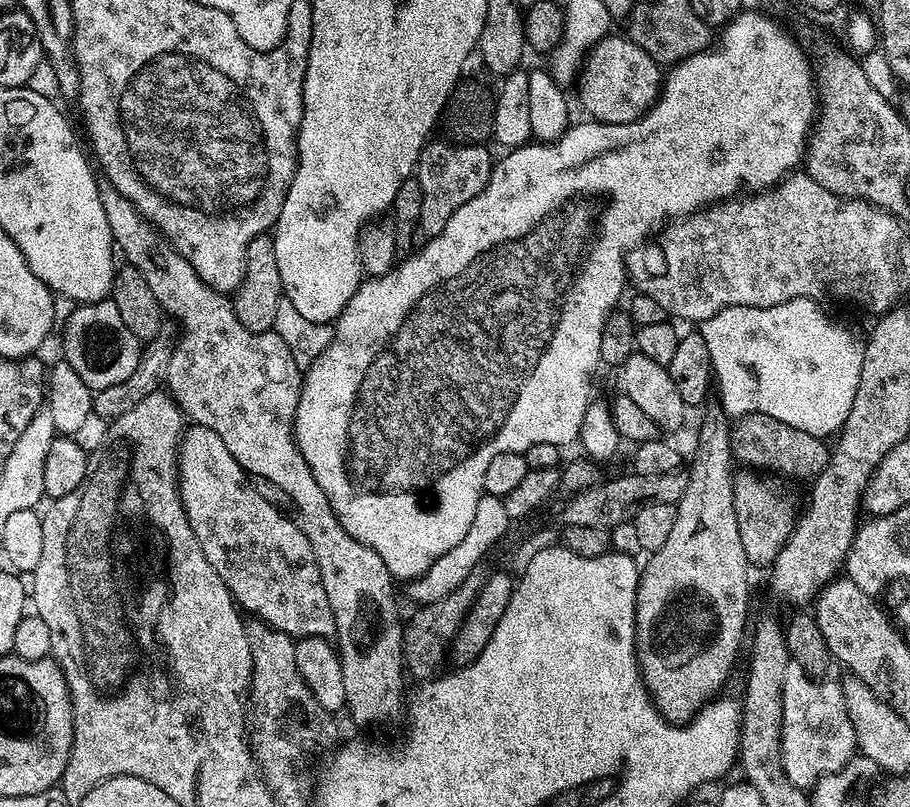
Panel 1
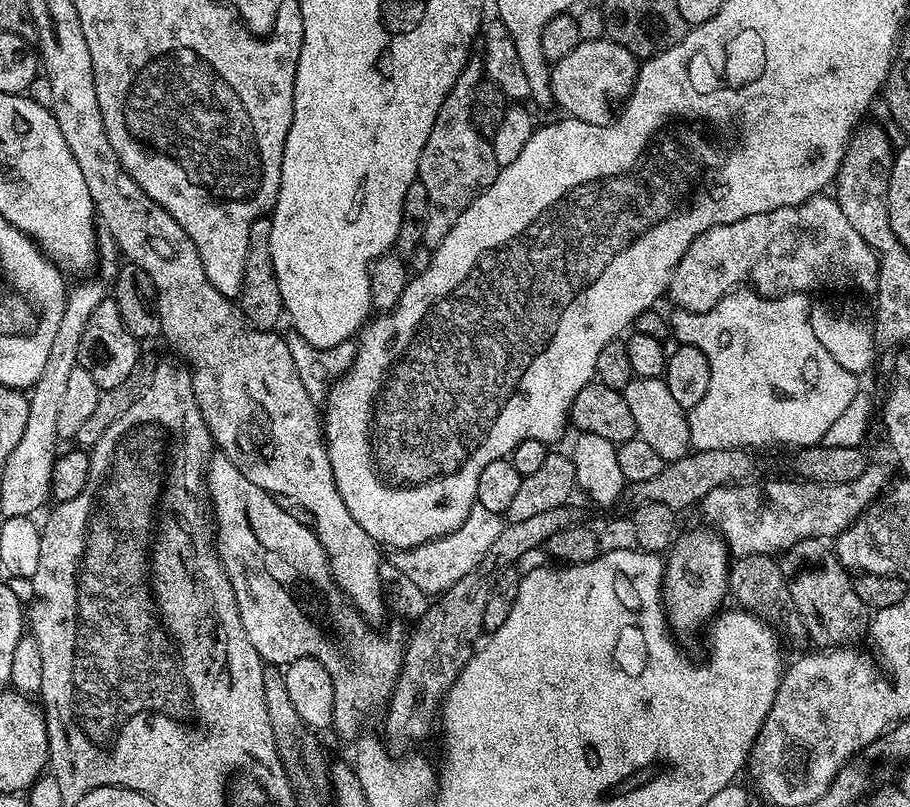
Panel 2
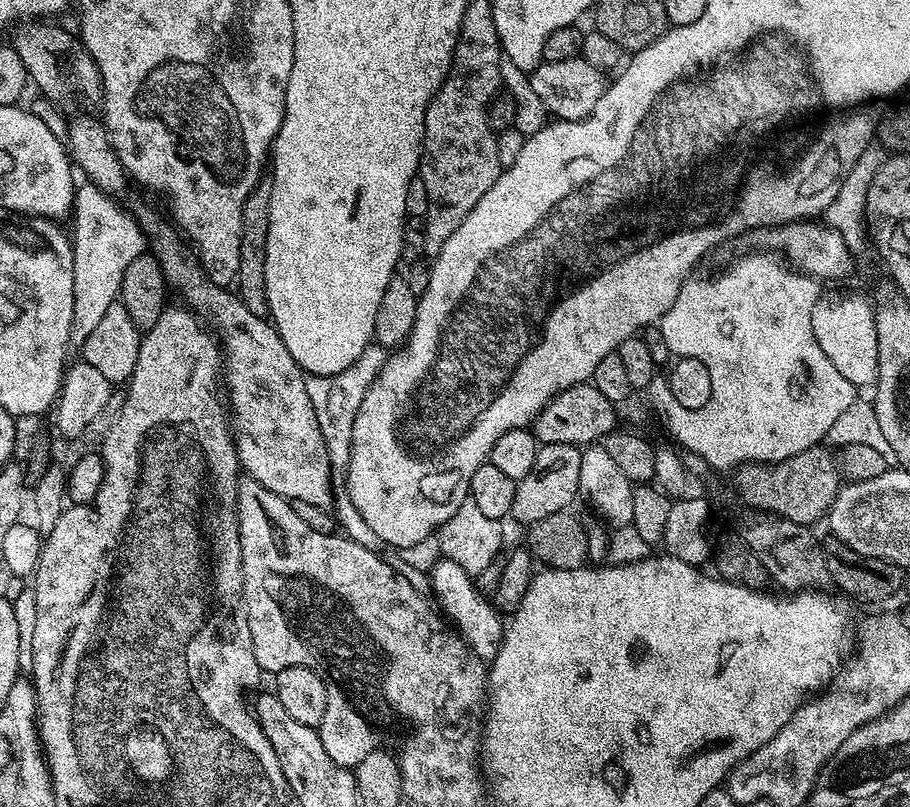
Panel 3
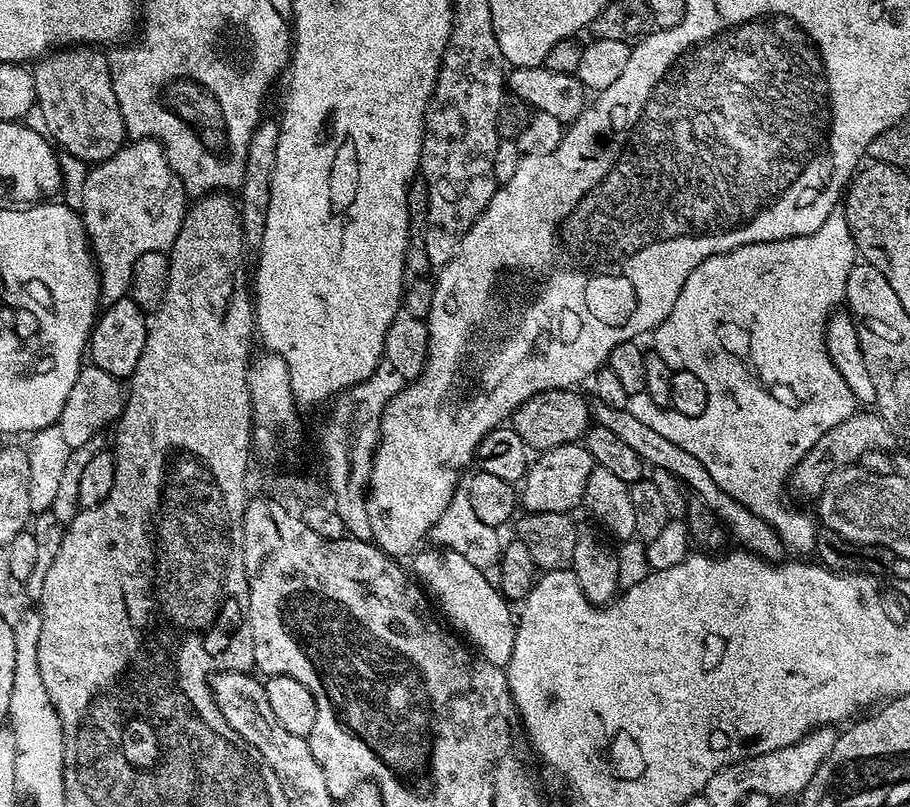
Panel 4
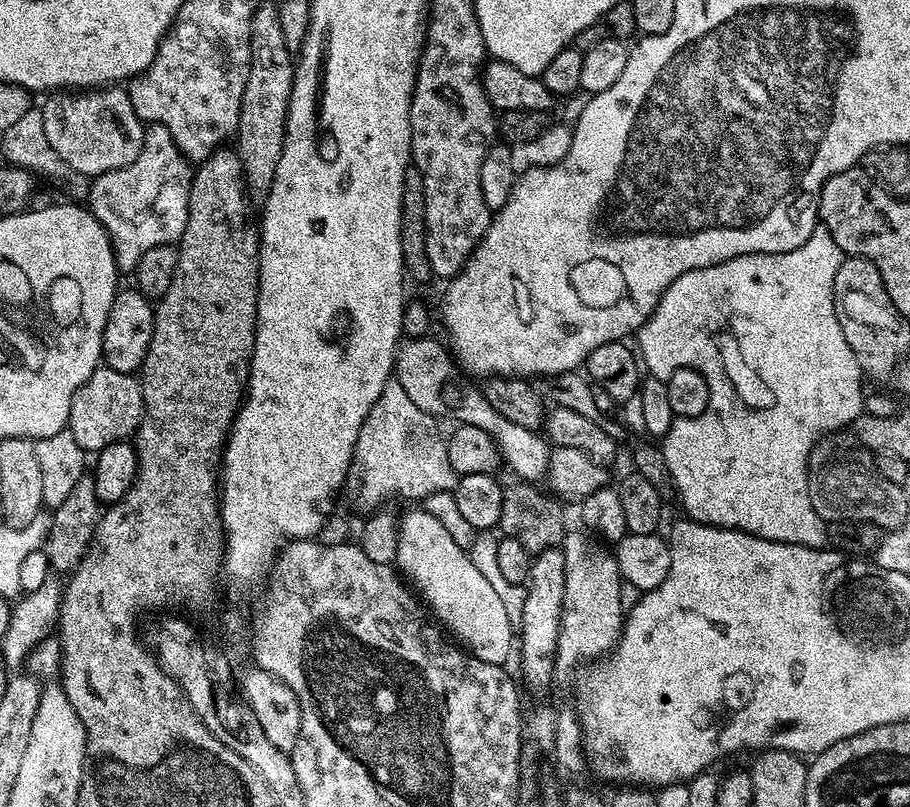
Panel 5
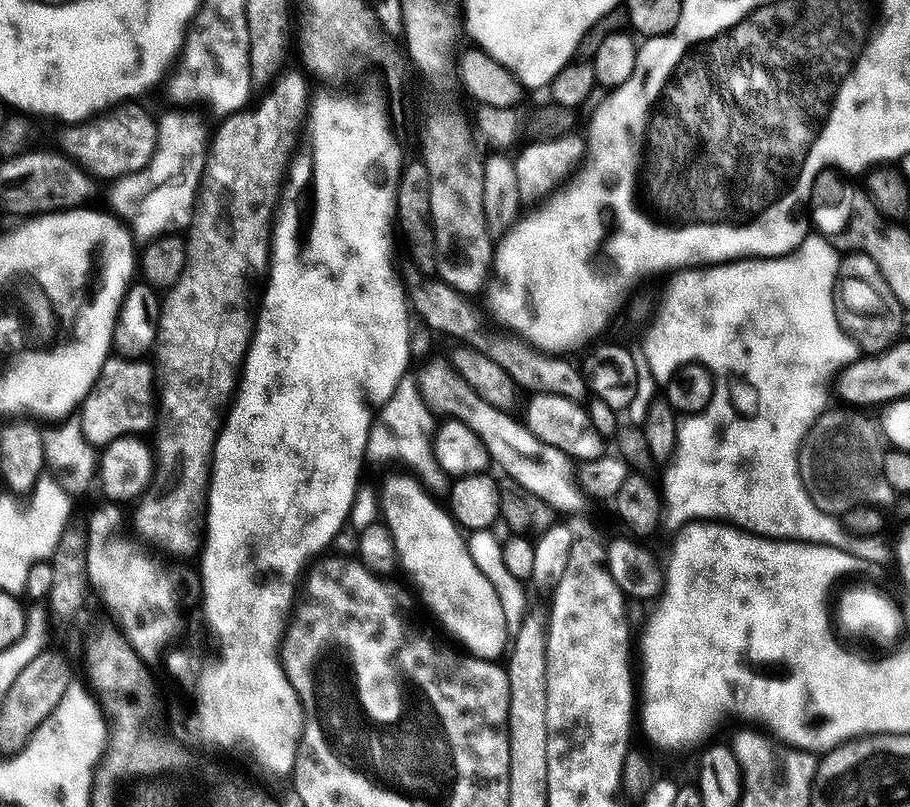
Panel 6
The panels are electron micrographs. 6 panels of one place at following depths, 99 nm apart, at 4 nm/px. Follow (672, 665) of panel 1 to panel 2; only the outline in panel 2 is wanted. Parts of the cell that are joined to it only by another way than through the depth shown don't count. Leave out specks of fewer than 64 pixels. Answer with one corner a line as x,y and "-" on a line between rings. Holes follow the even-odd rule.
709,531
700,532
697,536
681,535
667,553
664,566
664,610
673,633
681,632
688,636
698,631
704,623
705,627
725,607
724,599
729,599
728,546
722,535

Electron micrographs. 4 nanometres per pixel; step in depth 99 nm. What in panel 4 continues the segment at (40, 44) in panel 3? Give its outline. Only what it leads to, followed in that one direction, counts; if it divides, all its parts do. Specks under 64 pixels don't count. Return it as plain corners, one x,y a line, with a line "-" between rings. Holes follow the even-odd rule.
64,46
39,57
31,73
36,91
35,107
44,119
47,135
61,149
64,147
76,160
85,160
85,165
95,166
124,147
124,119
118,110
118,98
114,98
103,51
92,46

